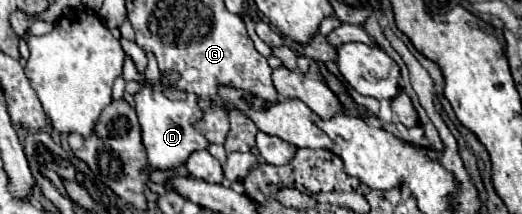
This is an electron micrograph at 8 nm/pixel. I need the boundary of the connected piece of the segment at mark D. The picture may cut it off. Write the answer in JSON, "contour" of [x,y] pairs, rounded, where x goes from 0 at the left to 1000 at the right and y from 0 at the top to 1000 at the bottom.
{"contour":[[[276,379],[276,416],[268,435],[261,435],[257,463],[261,463],[261,528],[264,528],[264,556],[272,584],[276,687],[280,687],[284,752],[291,780],[310,790],[310,799],[333,799],[356,762],[364,715],[398,687],[395,640],[383,631],[368,584],[375,556],[383,556],[383,500],[379,500],[375,444],[356,444],[345,472],[326,472],[314,444],[307,388],[287,407]]]}

